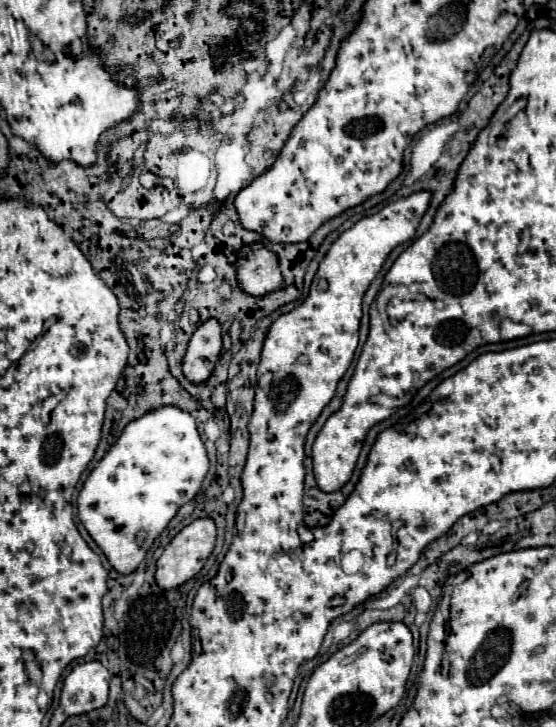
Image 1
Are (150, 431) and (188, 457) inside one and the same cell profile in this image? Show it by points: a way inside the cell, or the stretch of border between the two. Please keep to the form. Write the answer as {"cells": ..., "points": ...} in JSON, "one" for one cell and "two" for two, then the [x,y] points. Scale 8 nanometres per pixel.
{"cells":"one","points":[[171,443]]}

